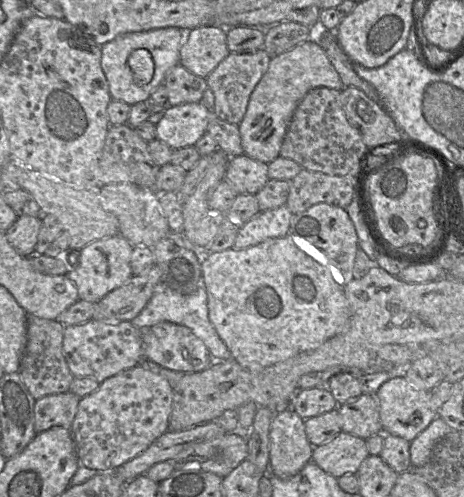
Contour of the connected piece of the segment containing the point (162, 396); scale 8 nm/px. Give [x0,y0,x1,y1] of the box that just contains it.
[70,364,172,472]

